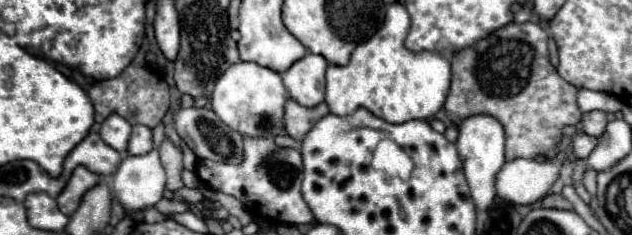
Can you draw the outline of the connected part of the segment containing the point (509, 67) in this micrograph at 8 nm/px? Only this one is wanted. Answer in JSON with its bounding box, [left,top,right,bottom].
[443,23,581,161]

